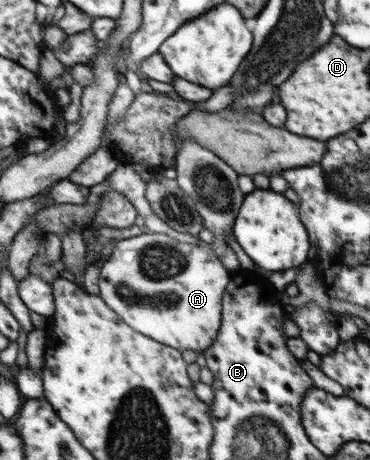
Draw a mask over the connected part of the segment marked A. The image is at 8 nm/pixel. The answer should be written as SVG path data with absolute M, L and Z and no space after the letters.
M148 232L117 241L111 257L101 267L100 296L124 323L135 332L163 345L203 353L217 339L222 320L222 297L230 280L230 272L218 261L209 245L183 243L161 233Z

